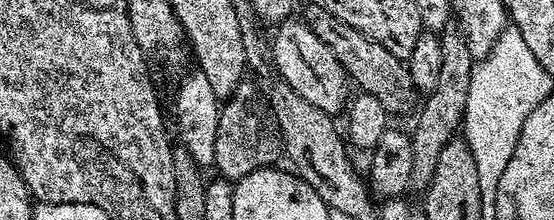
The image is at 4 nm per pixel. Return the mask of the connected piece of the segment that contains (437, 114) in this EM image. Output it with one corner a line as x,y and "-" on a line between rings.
455,27
442,30
441,40
443,51
441,55
441,71
434,89
426,94
421,108
418,110
419,122
413,128
411,146
413,147
413,175
411,184
415,187
426,187
433,179
433,171
437,171
437,159
441,159
441,151
445,143
460,132
463,124
463,113
469,103
469,79
475,70
476,58
472,57
467,38

